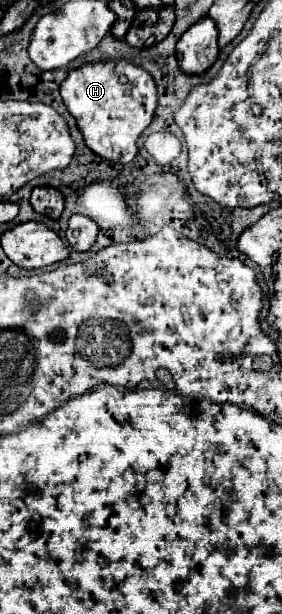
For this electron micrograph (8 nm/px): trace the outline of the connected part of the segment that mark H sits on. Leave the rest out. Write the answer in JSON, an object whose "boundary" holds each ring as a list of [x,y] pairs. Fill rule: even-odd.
{"boundary":[[[87,62],[71,70],[61,82],[61,98],[77,120],[85,144],[105,160],[127,164],[137,156],[137,138],[153,120],[157,86],[151,74],[133,62]]]}

